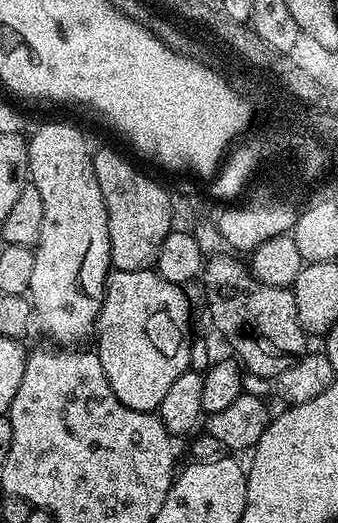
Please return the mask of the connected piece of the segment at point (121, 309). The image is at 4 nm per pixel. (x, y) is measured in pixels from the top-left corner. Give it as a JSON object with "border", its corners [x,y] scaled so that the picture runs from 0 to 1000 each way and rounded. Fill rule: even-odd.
{"border":[[[429,516],[423,520],[349,520],[334,518],[320,530],[320,541],[308,554],[308,576],[302,577],[302,593],[290,614],[290,644],[296,652],[278,658],[278,671],[296,681],[302,692],[302,707],[314,707],[314,723],[325,730],[325,746],[337,746],[337,753],[349,761],[349,769],[361,769],[361,776],[385,776],[385,784],[420,784],[423,788],[462,788],[473,778],[479,761],[491,761],[491,753],[503,748],[503,738],[538,713],[559,709],[565,692],[565,662],[574,652],[568,639],[568,597],[556,591],[556,566],[541,549],[527,543],[491,539],[459,518]]]}

